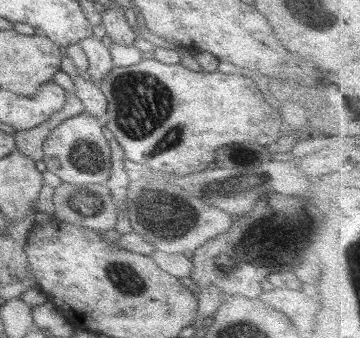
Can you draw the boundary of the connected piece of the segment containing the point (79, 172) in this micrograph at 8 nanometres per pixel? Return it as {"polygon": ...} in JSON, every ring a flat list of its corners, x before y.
{"polygon":[[86,111,68,117,50,131,44,140,43,159,45,169,70,185,105,183,111,170,111,149,97,118]]}

